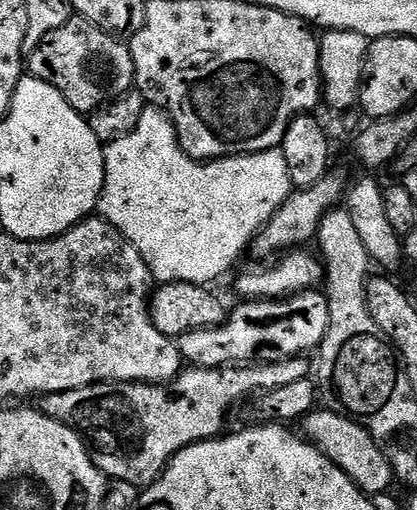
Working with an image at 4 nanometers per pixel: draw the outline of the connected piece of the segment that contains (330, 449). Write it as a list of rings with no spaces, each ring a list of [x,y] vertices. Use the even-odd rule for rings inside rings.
[[[315,408],[301,419],[301,426],[301,433],[319,450],[324,451],[359,486],[363,494],[384,494],[391,489],[390,485],[395,485],[396,479],[389,457],[365,426],[355,422],[353,418],[345,418],[343,414],[325,408]]]

